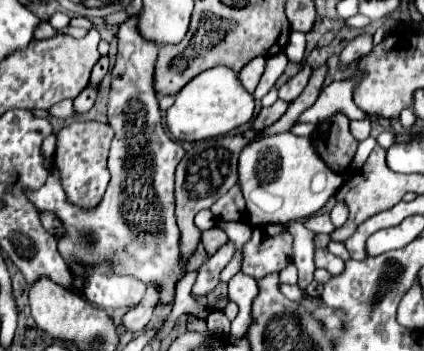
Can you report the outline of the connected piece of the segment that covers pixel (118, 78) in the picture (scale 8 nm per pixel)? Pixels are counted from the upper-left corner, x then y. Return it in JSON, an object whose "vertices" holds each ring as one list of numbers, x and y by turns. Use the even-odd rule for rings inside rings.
{"vertices":[[135,16,119,26,117,38,119,56,111,74,107,110,109,124,115,130,115,140,109,152,111,182,103,202,91,212,71,206,65,200,65,190,61,188,55,166,51,166,47,182,37,192,27,192,27,196,41,212,49,210,61,218,65,234,59,238,59,252,67,262,85,260,85,264,91,262,87,266,93,266,95,262,111,260,113,272,131,274,147,284,157,284,161,288,159,304,167,304,173,300,175,286,185,274,185,266,179,260,179,228,175,222,173,204,175,168,181,156,185,156,185,150,181,144,173,142,161,126,159,100,153,88,157,46,139,34],[81,228,93,230,95,244,87,256,79,254,77,232]]}

